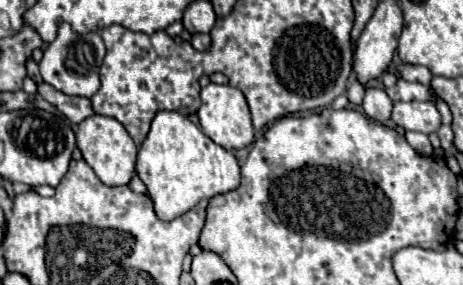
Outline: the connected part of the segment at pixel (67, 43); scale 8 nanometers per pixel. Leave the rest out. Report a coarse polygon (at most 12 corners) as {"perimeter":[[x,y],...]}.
{"perimeter":[[62,24],[40,60],[44,82],[92,98],[104,42]]}

